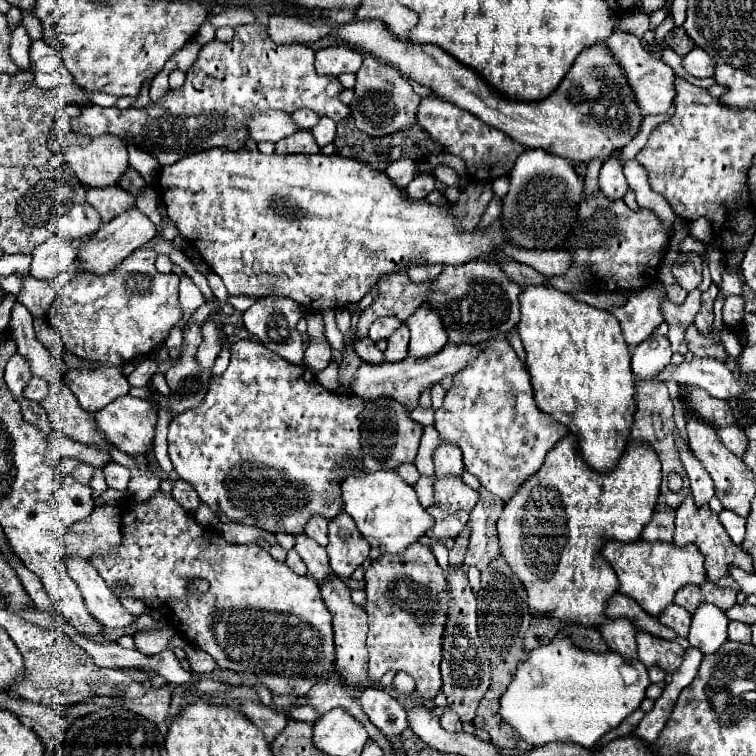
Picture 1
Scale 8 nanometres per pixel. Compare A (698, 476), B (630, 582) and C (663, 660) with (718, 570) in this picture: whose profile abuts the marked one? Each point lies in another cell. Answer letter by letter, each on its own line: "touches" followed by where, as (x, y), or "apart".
A: touches (694, 502)
B: touches (700, 551)
C: apart

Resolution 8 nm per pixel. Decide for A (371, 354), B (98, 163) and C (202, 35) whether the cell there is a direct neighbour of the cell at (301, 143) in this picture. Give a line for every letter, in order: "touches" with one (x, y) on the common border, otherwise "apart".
A: apart
B: apart
C: apart

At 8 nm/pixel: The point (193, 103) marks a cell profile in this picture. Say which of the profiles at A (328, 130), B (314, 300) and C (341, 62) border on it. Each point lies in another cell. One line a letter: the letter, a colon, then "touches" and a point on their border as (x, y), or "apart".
A: touches (330, 118)
B: touches (206, 149)
C: touches (318, 72)

